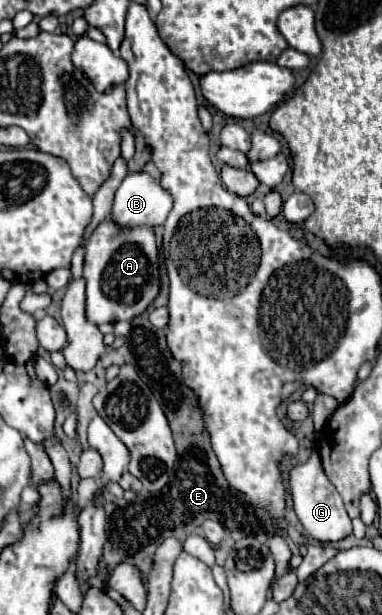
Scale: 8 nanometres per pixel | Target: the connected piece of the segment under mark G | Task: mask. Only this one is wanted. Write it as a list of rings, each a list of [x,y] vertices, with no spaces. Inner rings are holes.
[[[312,453],[312,457],[304,465],[296,465],[290,473],[290,495],[294,499],[294,511],[302,523],[302,527],[318,541],[340,541],[352,533],[350,517],[344,509],[342,497],[336,487],[330,483],[326,473],[322,471],[320,455]]]

